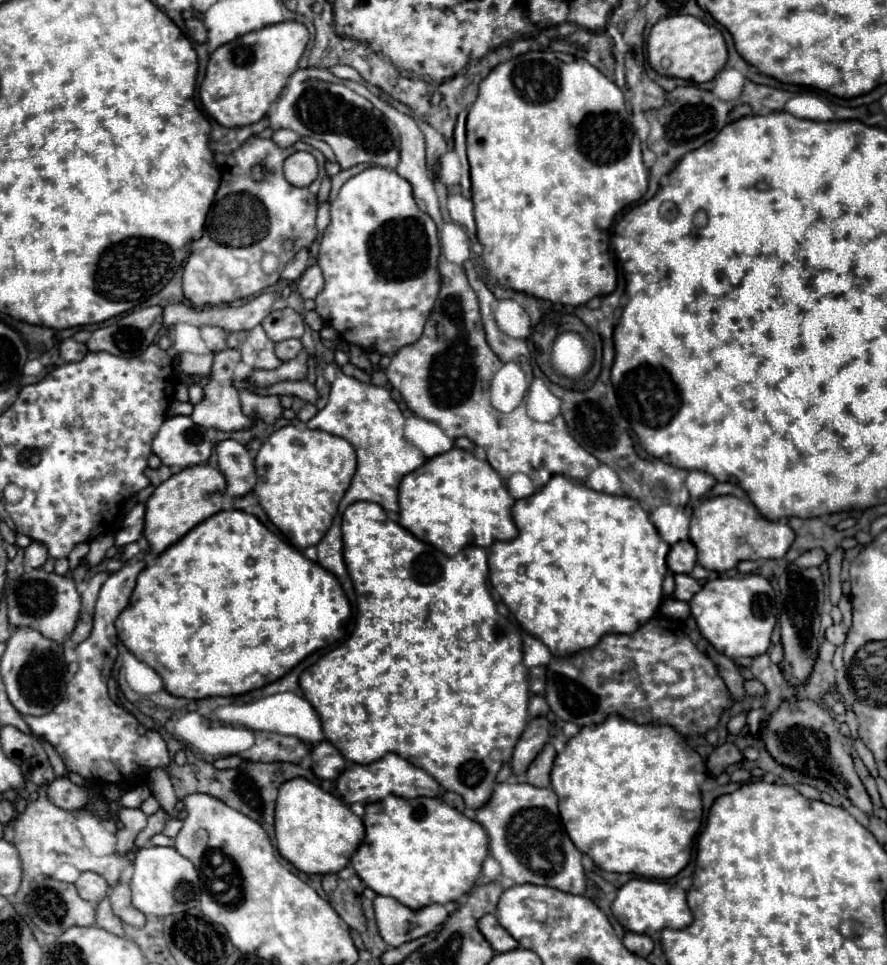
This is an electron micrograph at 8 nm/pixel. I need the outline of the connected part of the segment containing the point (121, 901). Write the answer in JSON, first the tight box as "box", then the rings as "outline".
{"box":[110,883,146,929],"outline":[[[120,883],[112,889],[110,893],[110,901],[112,901],[112,909],[114,913],[130,927],[136,927],[136,929],[142,929],[146,925],[146,915],[140,913],[134,905],[132,905],[132,899],[130,899],[130,889],[128,885]]]}

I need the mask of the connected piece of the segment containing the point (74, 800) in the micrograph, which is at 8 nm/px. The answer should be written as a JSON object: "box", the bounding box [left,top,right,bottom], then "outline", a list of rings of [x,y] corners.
{"box":[46,777,90,811],"outline":[[[56,777],[52,783],[48,783],[46,795],[56,807],[66,811],[76,811],[90,803],[88,793],[82,787],[74,785],[68,777]]]}

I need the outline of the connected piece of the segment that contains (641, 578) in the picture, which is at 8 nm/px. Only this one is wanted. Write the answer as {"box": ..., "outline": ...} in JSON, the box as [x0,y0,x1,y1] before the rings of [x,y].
{"box":[488,475,670,657],"outline":[[[556,475],[550,479],[550,483],[546,487],[542,487],[540,491],[536,491],[528,499],[516,501],[512,515],[514,515],[514,523],[520,533],[516,539],[512,539],[508,543],[494,543],[490,547],[490,553],[488,553],[490,583],[496,589],[496,593],[500,595],[500,599],[504,601],[504,605],[514,613],[520,627],[528,635],[540,639],[550,649],[552,655],[568,657],[572,653],[578,653],[580,649],[588,649],[588,647],[596,645],[608,633],[634,633],[640,625],[648,623],[654,617],[654,613],[658,611],[660,601],[662,601],[662,579],[666,575],[666,555],[668,555],[670,545],[656,533],[656,527],[652,525],[646,509],[636,499],[598,493],[582,483],[574,483],[562,475]]]}

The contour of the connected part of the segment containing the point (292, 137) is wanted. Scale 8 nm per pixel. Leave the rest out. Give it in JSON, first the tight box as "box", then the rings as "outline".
{"box":[272,129,300,147],"outline":[[[278,129],[278,131],[274,131],[272,141],[278,147],[292,147],[296,141],[300,141],[300,135],[294,133],[294,131],[290,131],[290,129]]]}

